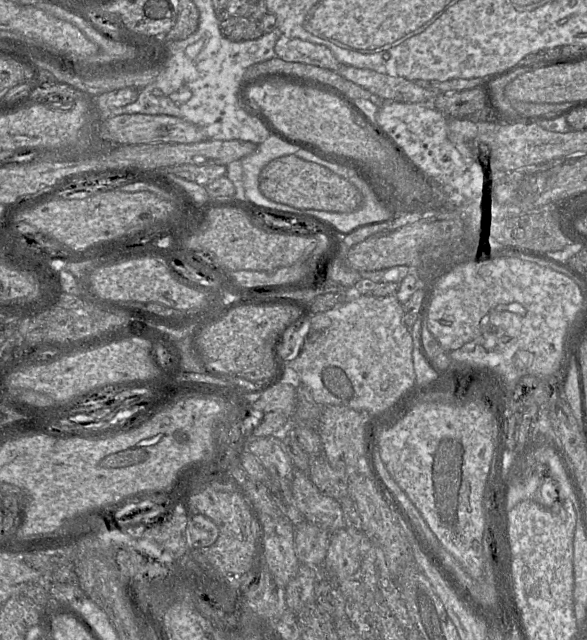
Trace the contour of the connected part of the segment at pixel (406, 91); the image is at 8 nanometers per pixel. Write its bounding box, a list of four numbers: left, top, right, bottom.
[338,65,437,104]

